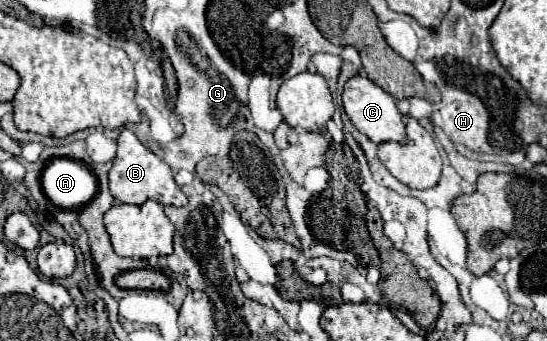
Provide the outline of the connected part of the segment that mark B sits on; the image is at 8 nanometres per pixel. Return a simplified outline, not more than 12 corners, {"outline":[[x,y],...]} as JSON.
{"outline":[[129,129],[117,137],[109,189],[117,201],[181,207],[169,165]]}

